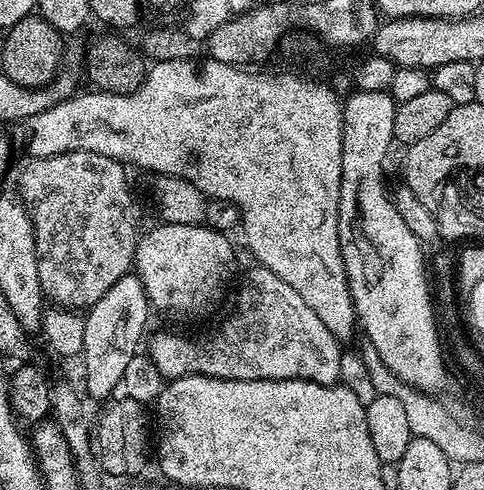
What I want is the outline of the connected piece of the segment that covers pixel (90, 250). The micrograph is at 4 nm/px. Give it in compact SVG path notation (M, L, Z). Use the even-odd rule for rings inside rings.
M65 152L32 158L26 164L17 193L31 213L43 293L59 308L90 308L117 280L129 273L135 260L141 229L135 194L127 179L128 167L109 156L101 156L101 152Z

